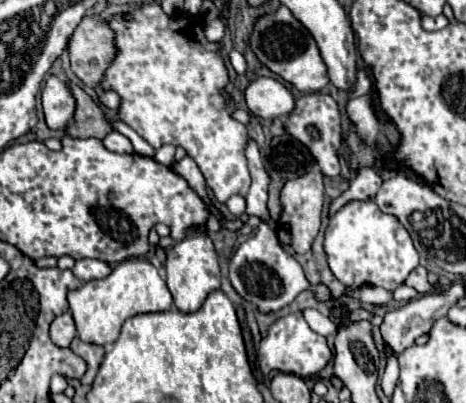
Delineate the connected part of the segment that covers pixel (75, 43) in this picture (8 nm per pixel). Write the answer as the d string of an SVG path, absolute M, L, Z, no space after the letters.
M84 16L68 42L72 72L90 88L102 80L106 64L114 58L114 32L106 20Z

